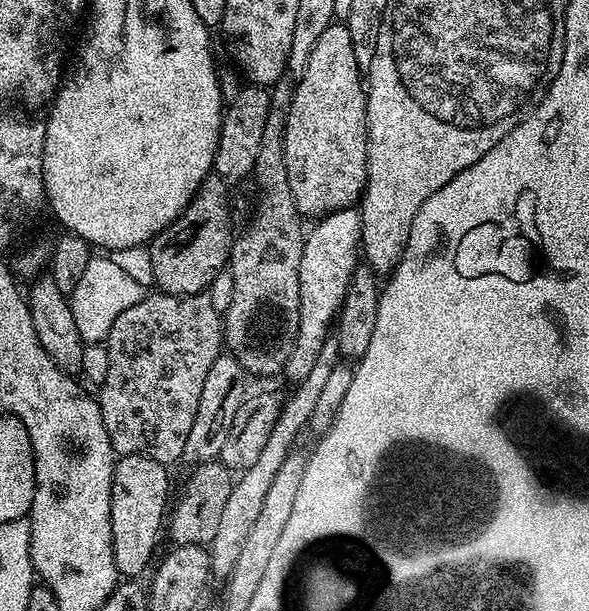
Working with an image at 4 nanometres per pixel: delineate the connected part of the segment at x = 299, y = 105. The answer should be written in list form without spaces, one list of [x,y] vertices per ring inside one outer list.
[[[334,22],[322,30],[310,54],[310,62],[306,62],[306,70],[295,81],[292,105],[286,118],[284,153],[290,194],[301,217],[321,218],[351,208],[364,195],[368,181],[368,98],[362,69],[354,59],[354,46],[350,46],[347,23]]]

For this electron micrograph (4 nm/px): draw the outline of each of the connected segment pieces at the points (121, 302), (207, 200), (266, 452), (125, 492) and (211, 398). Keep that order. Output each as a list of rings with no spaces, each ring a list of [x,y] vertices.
[[[94,254],[90,262],[86,262],[86,271],[83,272],[78,286],[74,286],[70,297],[74,322],[85,344],[107,341],[110,326],[114,326],[114,318],[118,318],[122,310],[130,310],[134,302],[142,302],[144,295],[146,295],[146,288],[130,278],[130,275],[117,264],[111,262],[107,254]]]
[[[209,174],[177,220],[162,229],[147,245],[150,261],[153,262],[154,284],[159,291],[171,296],[198,296],[207,293],[208,287],[219,278],[220,271],[229,267],[234,231],[232,232],[232,204],[228,201],[228,192],[230,185],[222,177]]]
[[[329,334],[322,350],[318,350],[318,362],[314,362],[310,374],[302,378],[295,385],[292,397],[283,401],[278,418],[274,422],[274,430],[270,430],[270,438],[266,438],[266,446],[262,449],[262,454],[254,461],[254,466],[250,466],[244,472],[235,477],[230,498],[227,499],[223,513],[219,519],[218,530],[215,531],[214,538],[210,543],[210,555],[212,557],[212,575],[220,582],[225,581],[238,563],[238,558],[242,551],[242,546],[246,543],[246,538],[250,535],[250,529],[254,527],[254,521],[258,519],[258,514],[262,510],[262,505],[266,499],[266,494],[270,491],[270,485],[274,482],[274,477],[282,467],[282,462],[297,447],[296,439],[300,436],[300,431],[307,429],[311,422],[311,415],[317,405],[317,399],[321,396],[321,391],[325,383],[329,380],[330,370],[334,369],[337,361],[341,359],[338,342],[335,335]]]
[[[120,456],[112,469],[112,497],[110,498],[110,526],[116,571],[124,578],[140,578],[157,555],[156,543],[166,524],[168,500],[168,472],[165,465],[149,456]]]
[[[221,354],[214,366],[210,366],[210,374],[206,374],[206,383],[202,385],[202,398],[198,398],[198,414],[194,418],[194,426],[190,426],[190,438],[186,438],[183,463],[197,466],[219,457],[226,443],[226,434],[230,434],[230,426],[246,399],[244,380],[244,367],[233,356]]]

